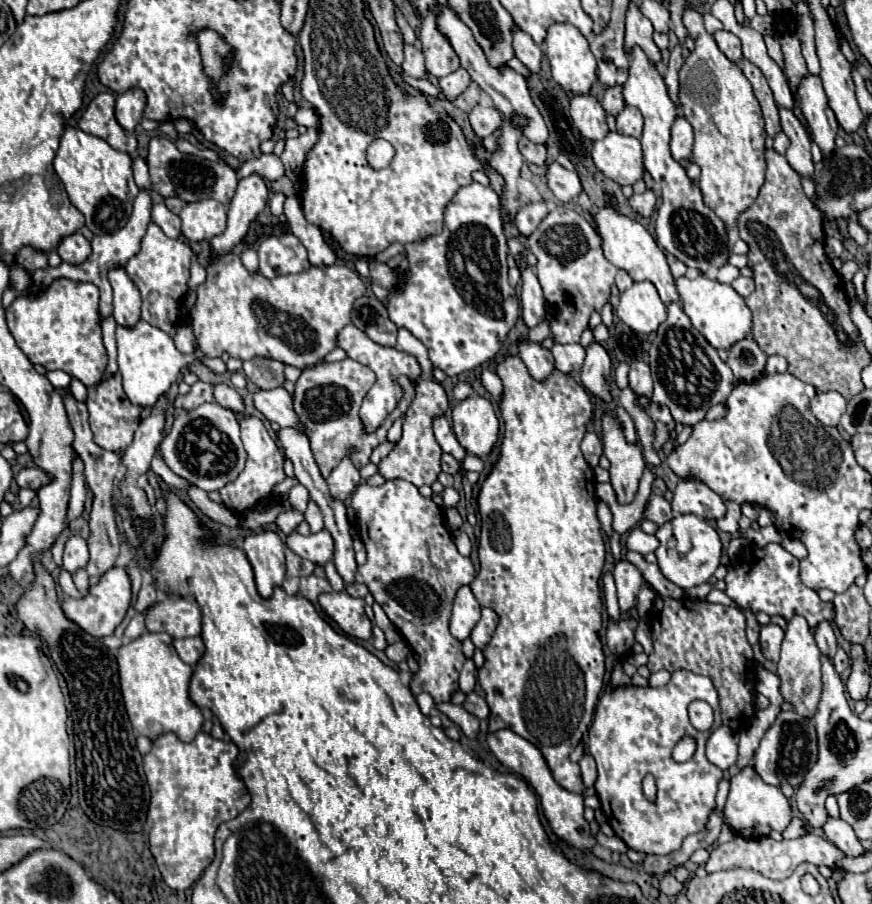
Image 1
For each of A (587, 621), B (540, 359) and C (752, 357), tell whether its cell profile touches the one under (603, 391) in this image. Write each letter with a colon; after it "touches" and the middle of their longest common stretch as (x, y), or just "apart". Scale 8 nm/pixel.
A: touches (582, 385)
B: apart
C: apart

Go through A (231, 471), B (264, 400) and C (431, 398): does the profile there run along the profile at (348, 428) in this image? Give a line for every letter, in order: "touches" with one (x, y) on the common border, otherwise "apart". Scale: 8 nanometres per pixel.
A: apart
B: touches (296, 413)
C: touches (412, 401)

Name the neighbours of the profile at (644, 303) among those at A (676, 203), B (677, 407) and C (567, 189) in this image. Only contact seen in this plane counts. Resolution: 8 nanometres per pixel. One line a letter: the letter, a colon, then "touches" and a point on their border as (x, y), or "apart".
A: apart
B: touches (664, 321)
C: apart

